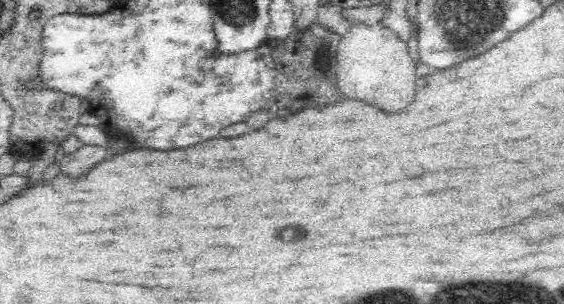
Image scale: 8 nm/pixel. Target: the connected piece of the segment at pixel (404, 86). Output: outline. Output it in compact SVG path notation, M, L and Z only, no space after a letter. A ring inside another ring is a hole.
M359 22L351 25L348 32L338 38L335 49L333 71L329 79L333 82L327 82L327 84L335 84L341 94L345 94L347 98L363 98L365 102L371 102L373 106L379 106L381 110L391 110L391 114L395 114L395 110L403 110L403 104L413 102L415 82L417 82L415 63L411 60L407 43L403 42L393 30L386 26L373 30L368 24Z

